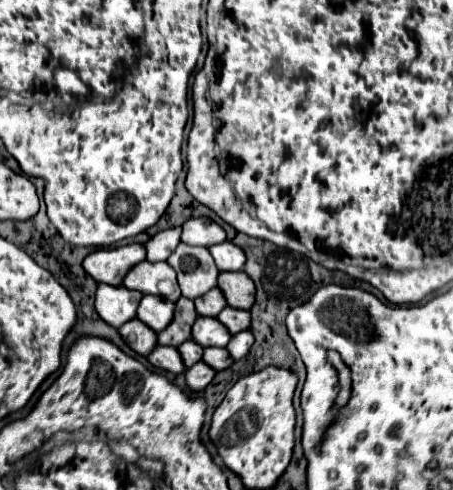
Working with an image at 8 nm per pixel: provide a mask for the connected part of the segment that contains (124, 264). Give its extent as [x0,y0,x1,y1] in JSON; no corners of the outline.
[83,243,147,285]

